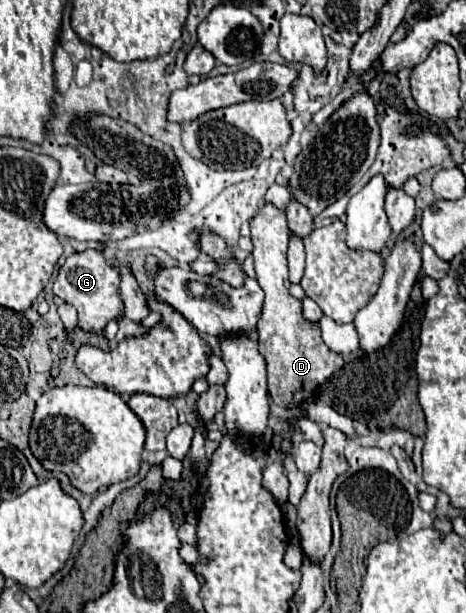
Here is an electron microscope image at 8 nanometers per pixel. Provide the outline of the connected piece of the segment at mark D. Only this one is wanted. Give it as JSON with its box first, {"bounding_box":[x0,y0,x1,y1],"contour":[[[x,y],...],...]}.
{"bounding_box":[251,203,345,409],"contour":[[[265,203],[265,207],[251,219],[251,239],[257,281],[265,291],[265,303],[257,331],[259,331],[259,353],[267,361],[269,395],[275,405],[295,409],[303,401],[313,399],[317,395],[317,387],[323,385],[337,369],[343,367],[345,357],[333,353],[323,343],[319,325],[307,321],[303,317],[301,301],[289,295],[291,285],[287,279],[289,229],[285,211],[277,209],[271,203]]]}

